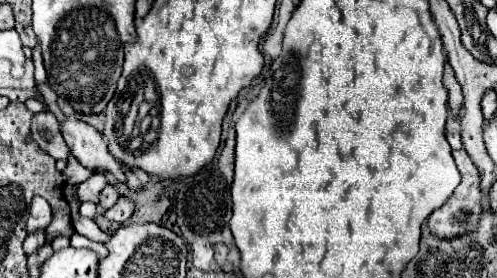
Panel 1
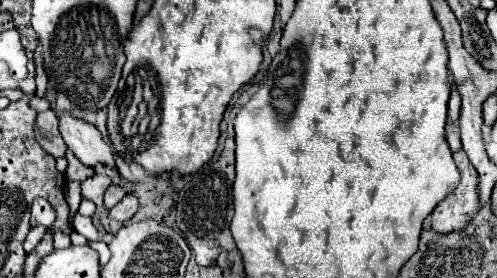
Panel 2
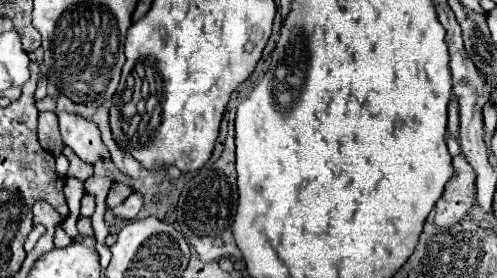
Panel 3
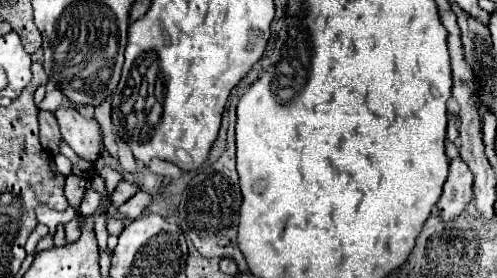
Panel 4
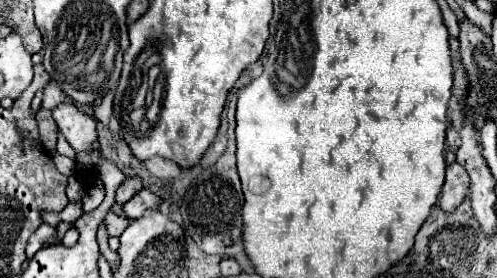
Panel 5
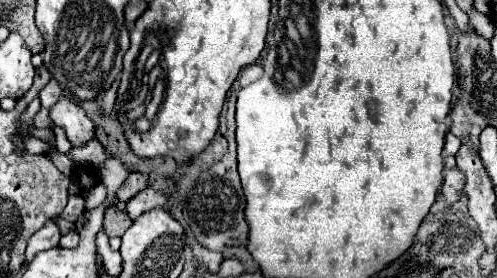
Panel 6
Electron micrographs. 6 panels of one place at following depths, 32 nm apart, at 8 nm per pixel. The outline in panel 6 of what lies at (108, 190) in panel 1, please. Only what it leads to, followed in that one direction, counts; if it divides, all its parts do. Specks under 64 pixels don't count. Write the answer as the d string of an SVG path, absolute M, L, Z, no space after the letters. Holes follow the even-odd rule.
M132 172L132 174L126 178L126 182L118 188L116 196L118 196L120 202L128 202L130 198L134 198L134 196L136 196L140 190L144 190L144 188L148 188L148 180L146 180L140 172Z

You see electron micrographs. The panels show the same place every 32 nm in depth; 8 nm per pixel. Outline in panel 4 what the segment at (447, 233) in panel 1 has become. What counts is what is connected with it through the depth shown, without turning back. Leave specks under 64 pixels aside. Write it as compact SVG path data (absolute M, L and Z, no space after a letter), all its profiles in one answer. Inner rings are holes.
M454 158L450 162L448 180L444 184L440 200L436 202L436 208L444 220L454 220L470 202L470 198L472 198L472 174L460 158Z

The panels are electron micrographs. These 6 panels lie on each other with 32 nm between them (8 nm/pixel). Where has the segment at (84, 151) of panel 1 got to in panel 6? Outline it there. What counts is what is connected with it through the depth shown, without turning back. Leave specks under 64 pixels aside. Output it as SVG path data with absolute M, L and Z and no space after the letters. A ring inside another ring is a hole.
M60 98L50 108L50 120L60 126L66 132L68 140L76 146L94 138L94 122L86 116L74 98Z

